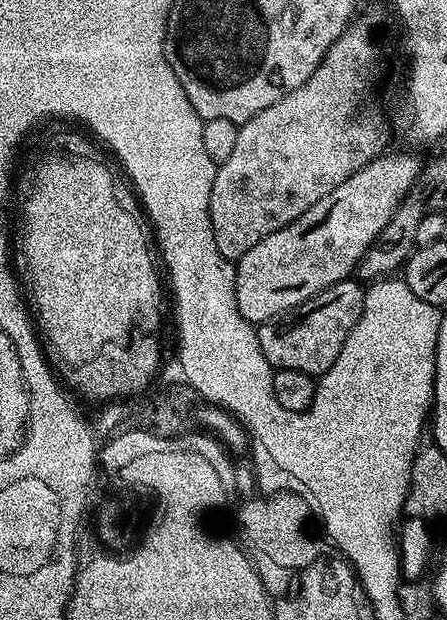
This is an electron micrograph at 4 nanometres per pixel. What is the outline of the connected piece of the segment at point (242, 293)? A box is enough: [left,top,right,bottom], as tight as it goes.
[236,153,420,324]

